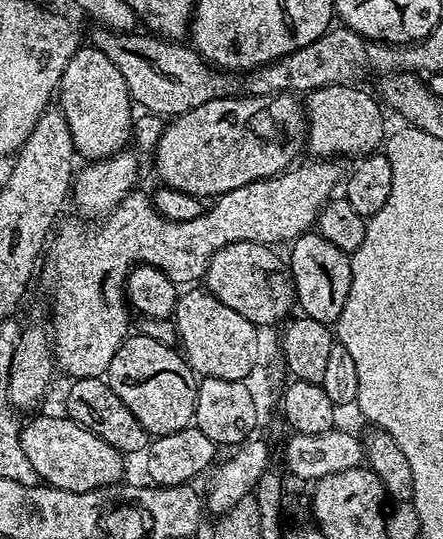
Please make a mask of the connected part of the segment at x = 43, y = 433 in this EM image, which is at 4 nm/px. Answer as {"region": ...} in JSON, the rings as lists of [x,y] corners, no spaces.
{"region":[[[45,414],[20,427],[23,453],[40,481],[67,492],[91,492],[104,486],[118,485],[124,479],[121,477],[125,474],[126,455],[95,436],[95,432],[87,432],[87,428],[72,422],[68,416],[60,417],[52,418]]]}

